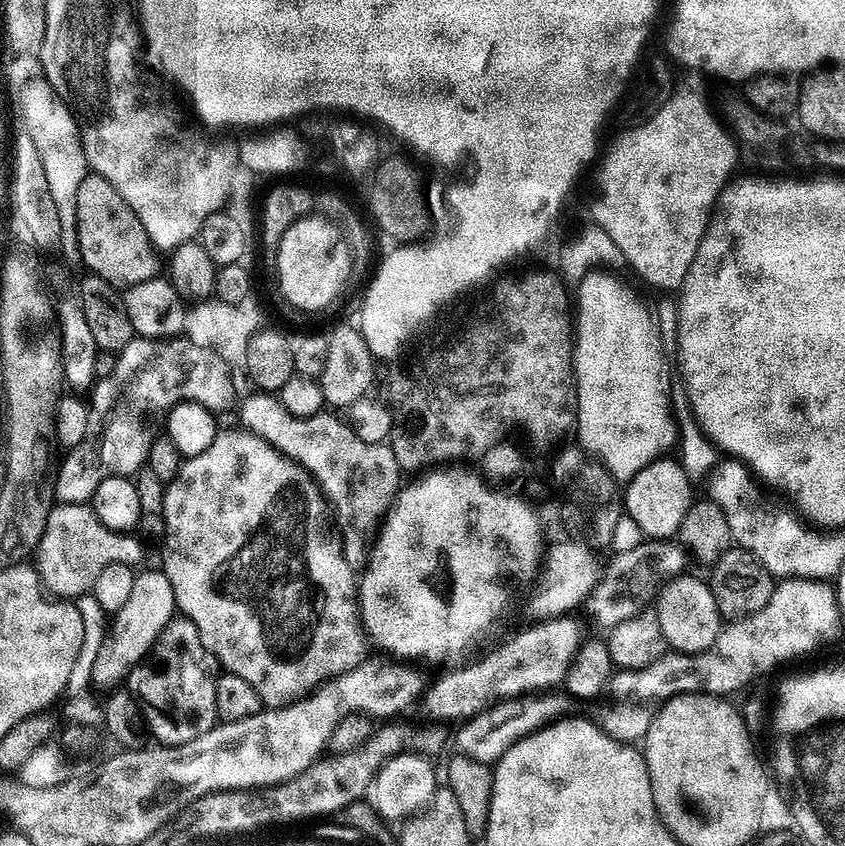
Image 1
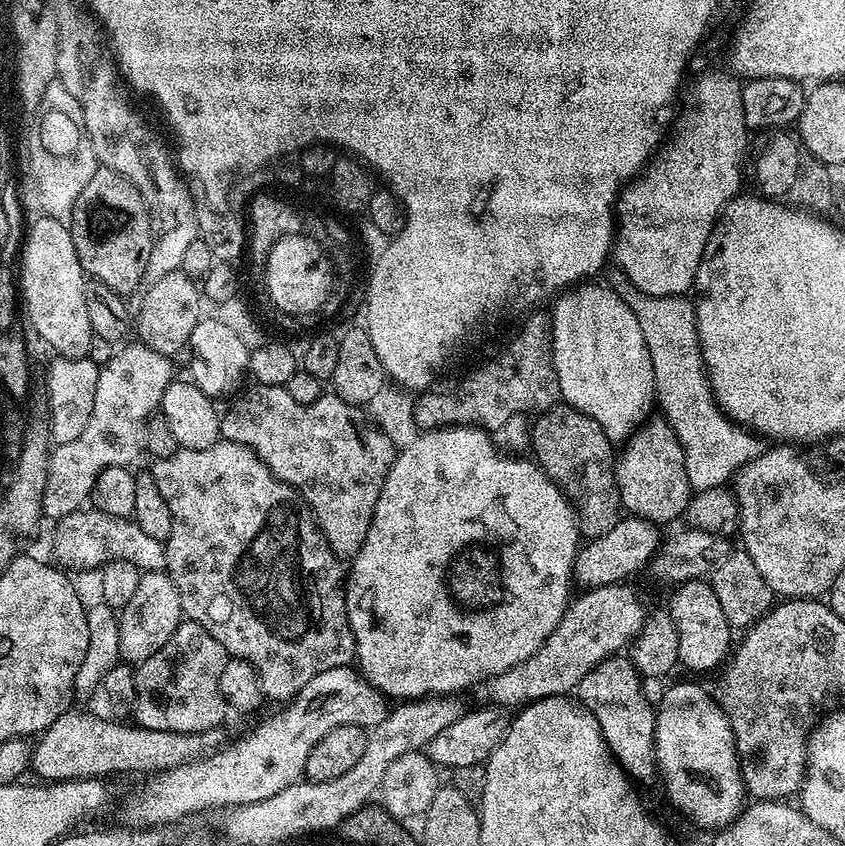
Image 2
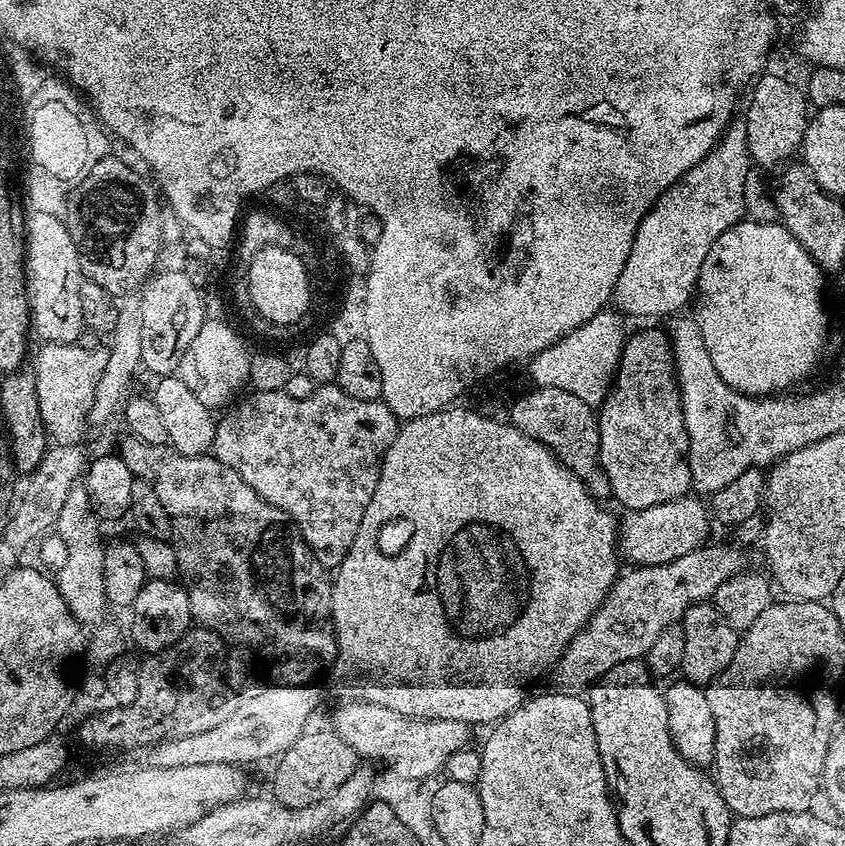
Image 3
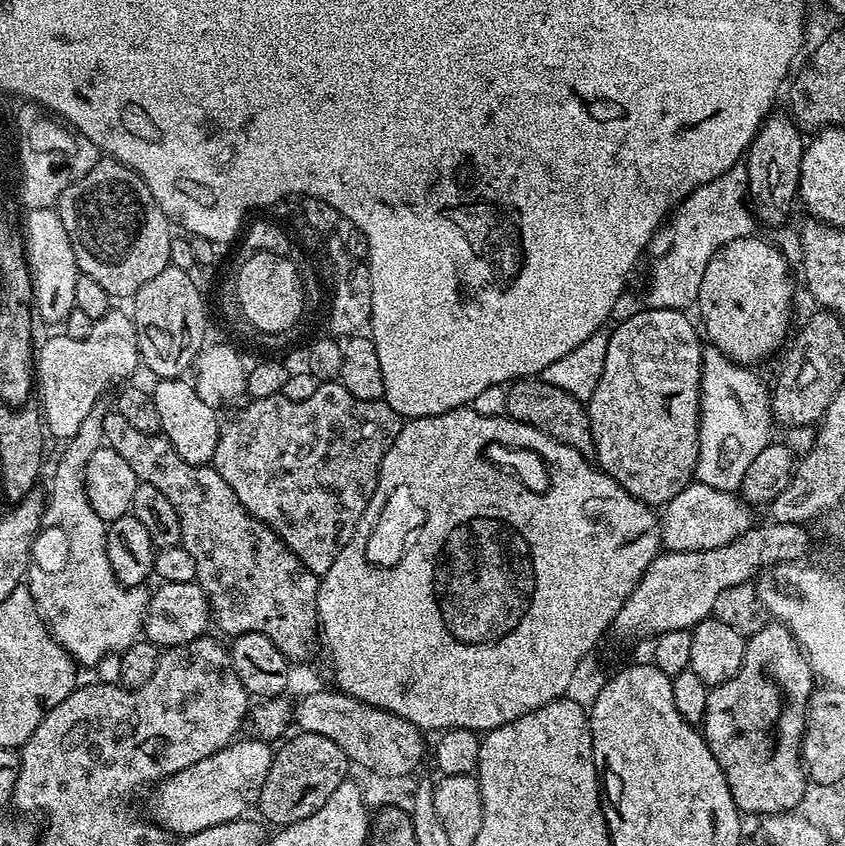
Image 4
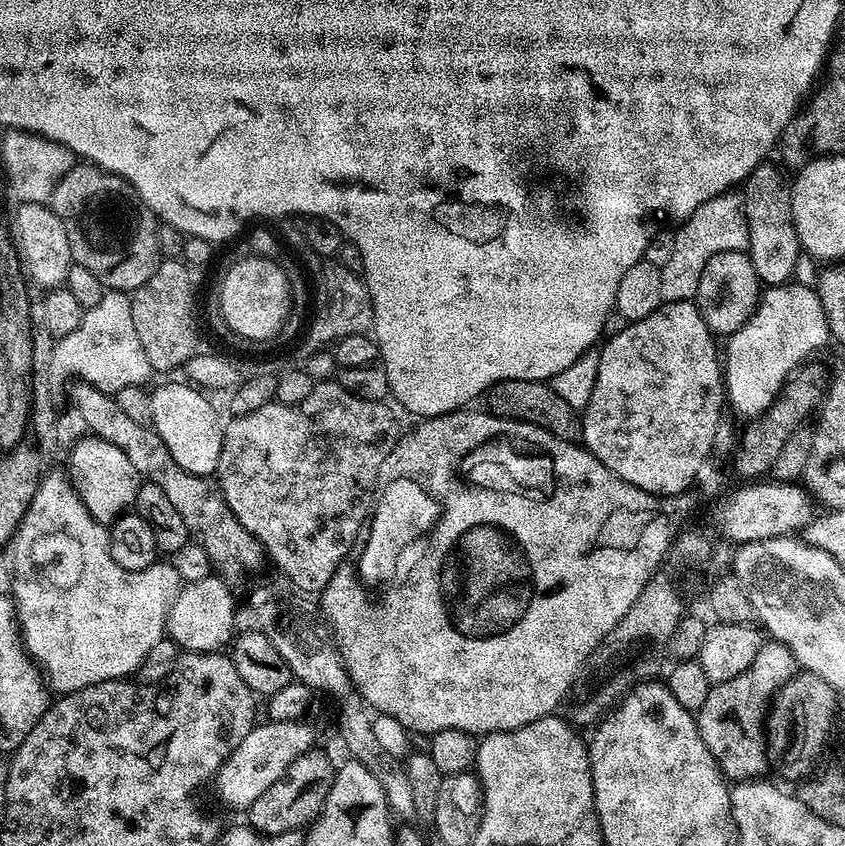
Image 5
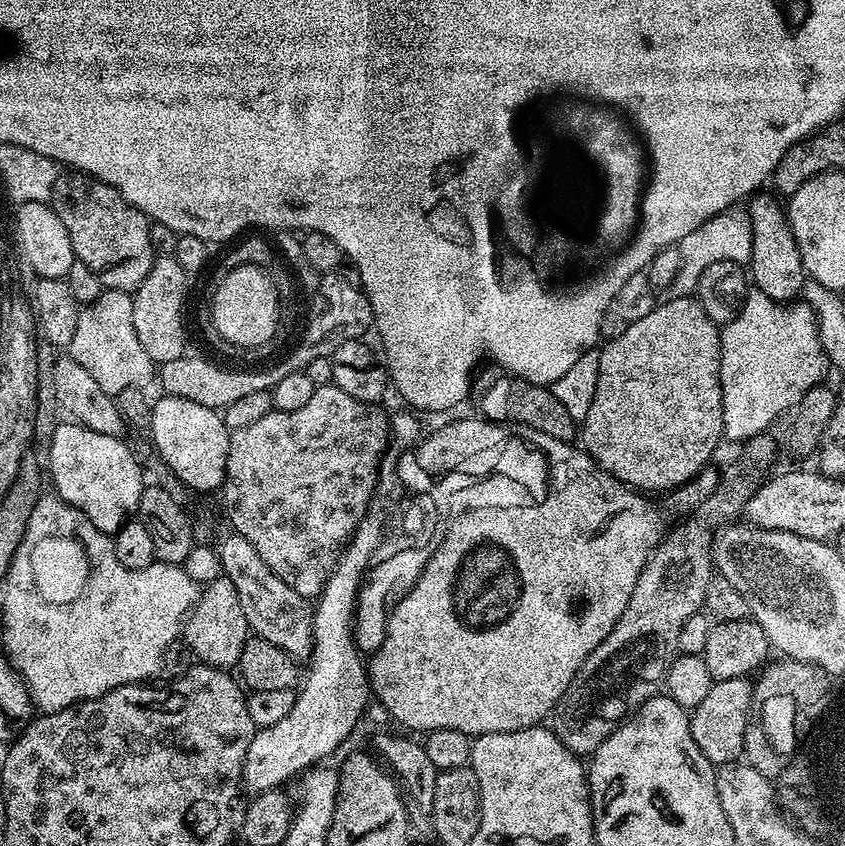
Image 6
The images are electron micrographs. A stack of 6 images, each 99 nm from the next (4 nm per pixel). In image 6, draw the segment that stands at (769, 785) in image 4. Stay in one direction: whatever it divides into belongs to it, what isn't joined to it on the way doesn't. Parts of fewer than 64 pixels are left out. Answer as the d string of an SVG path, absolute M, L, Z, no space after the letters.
M748 678L715 681L710 694L702 698L697 708L691 709L692 737L713 765L731 764L741 759L745 751L744 736L750 729L750 713L753 711L753 685Z

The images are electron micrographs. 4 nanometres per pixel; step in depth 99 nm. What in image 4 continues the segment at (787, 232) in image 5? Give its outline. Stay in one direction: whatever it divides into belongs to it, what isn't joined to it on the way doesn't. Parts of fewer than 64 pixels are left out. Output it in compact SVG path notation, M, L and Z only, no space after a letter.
M769 115L756 131L752 145L746 153L748 169L748 198L755 215L768 224L780 224L788 216L788 211L798 200L802 154L806 147L801 129L796 127L791 115Z

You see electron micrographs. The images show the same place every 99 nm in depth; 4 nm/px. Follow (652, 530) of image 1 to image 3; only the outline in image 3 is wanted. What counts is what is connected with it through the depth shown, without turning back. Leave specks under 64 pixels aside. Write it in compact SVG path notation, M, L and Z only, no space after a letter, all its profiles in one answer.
M644 328L627 337L620 355L620 364L616 367L616 379L608 393L607 400L598 408L600 421L600 464L604 467L606 478L610 482L611 499L617 500L624 510L646 510L646 506L662 506L662 502L674 502L678 498L689 495L692 488L690 466L688 465L688 438L686 422L683 421L683 404L680 401L679 382L676 378L676 367L673 364L673 348L669 333L663 328Z

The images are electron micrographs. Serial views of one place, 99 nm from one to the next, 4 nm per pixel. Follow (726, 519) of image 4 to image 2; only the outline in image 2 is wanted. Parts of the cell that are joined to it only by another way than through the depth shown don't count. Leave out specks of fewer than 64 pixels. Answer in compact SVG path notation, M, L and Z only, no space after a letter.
M629 515L621 518L605 536L596 540L588 540L576 554L574 580L581 589L601 588L603 584L619 584L627 581L627 576L635 572L644 572L649 567L653 556L662 543L661 529L642 520L638 516Z

